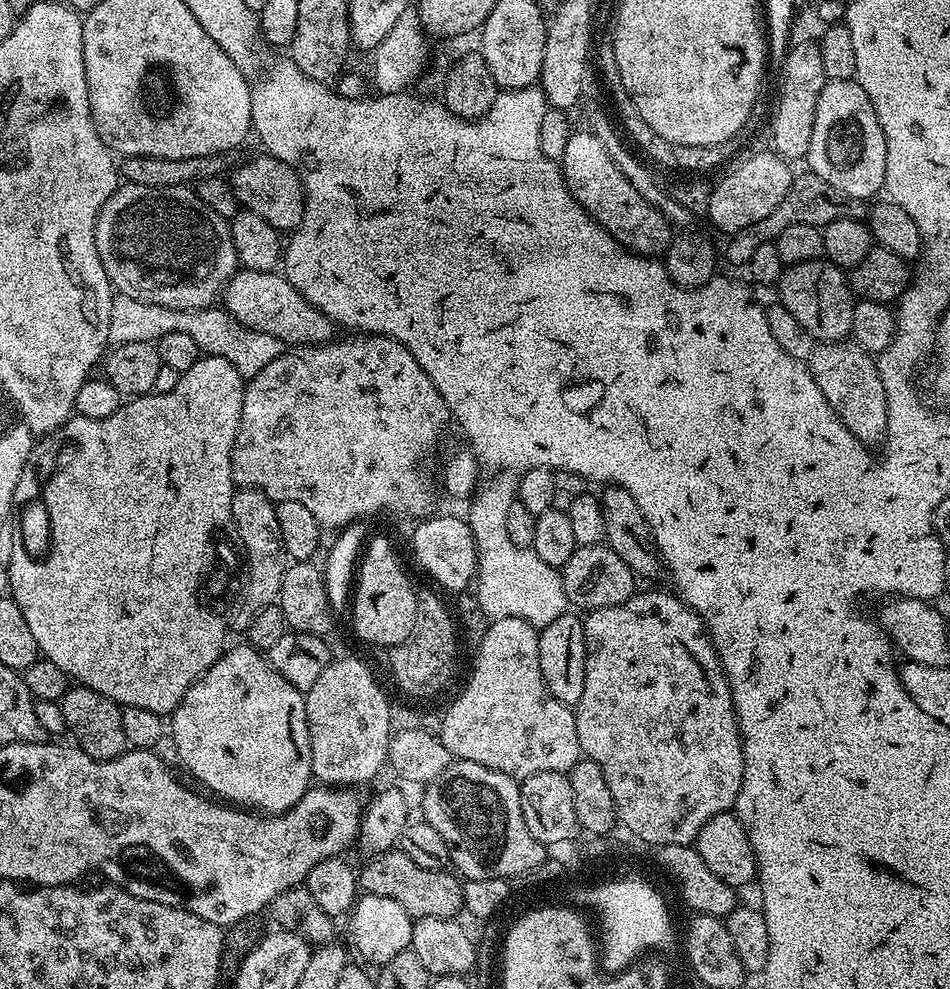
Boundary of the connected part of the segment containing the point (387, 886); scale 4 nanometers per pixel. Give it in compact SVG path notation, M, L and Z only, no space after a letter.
M399 850L383 852L367 862L369 864L358 872L359 887L367 894L378 894L378 898L394 898L394 902L398 902L398 906L402 906L402 910L406 910L413 920L452 918L457 915L456 911L459 913L463 909L464 889L451 871L426 870Z

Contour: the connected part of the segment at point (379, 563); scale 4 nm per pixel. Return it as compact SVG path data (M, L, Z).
M384 536L367 541L354 580L354 595L350 600L352 624L368 644L391 646L410 638L416 625L416 588L408 581L392 544Z

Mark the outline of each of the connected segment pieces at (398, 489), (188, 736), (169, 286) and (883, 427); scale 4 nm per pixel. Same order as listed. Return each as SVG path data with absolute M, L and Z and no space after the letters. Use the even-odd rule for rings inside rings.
M375 334L357 335L357 340L340 340L329 342L319 346L300 346L295 350L285 351L284 355L277 357L276 360L270 362L268 366L257 374L252 380L247 381L244 390L244 401L242 402L242 414L240 415L240 425L238 426L238 434L234 438L234 446L232 447L232 482L233 485L240 488L257 488L258 491L264 492L272 499L273 502L281 500L289 500L290 502L298 502L302 506L306 506L306 510L310 510L310 514L314 514L314 518L318 518L318 522L325 529L333 528L339 530L347 525L363 521L363 516L372 516L375 512L401 512L404 516L416 516L415 518L427 518L433 515L436 504L436 488L438 492L438 484L432 481L432 476L428 473L428 468L424 463L431 458L436 452L436 447L440 444L440 435L444 432L448 420L450 424L450 413L448 411L448 403L442 398L442 394L438 394L438 390L434 386L434 382L430 382L430 378L426 374L426 370L422 370L422 366L418 366L418 362L414 358L414 354L410 354L410 350L405 344L400 344L397 340L390 336L378 336Z
M229 647L214 666L210 666L210 670L186 690L182 702L170 716L170 740L172 736L172 744L185 770L198 783L205 784L209 793L217 792L212 794L260 814L285 812L296 805L302 794L306 794L314 780L305 693L290 686L290 682L278 674L263 651L243 647Z
M124 182L114 194L110 194L96 216L98 258L102 258L108 281L119 295L129 296L142 303L169 307L170 310L211 308L238 271L228 225L229 221L206 206L206 202L202 202L200 195L191 187L175 184L169 188L151 188Z
M847 339L817 343L816 349L806 361L808 372L814 378L818 390L840 415L840 421L862 443L876 446L883 441L888 430L888 399L880 377L878 360L858 342L848 344Z

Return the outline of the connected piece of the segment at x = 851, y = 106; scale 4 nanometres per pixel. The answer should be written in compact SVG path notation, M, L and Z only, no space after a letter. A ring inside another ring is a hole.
M855 79L829 80L818 98L818 110L814 110L814 134L810 134L810 150L807 167L822 182L830 182L834 190L842 190L844 196L871 201L881 195L886 178L886 134L878 122L878 114L862 86Z

